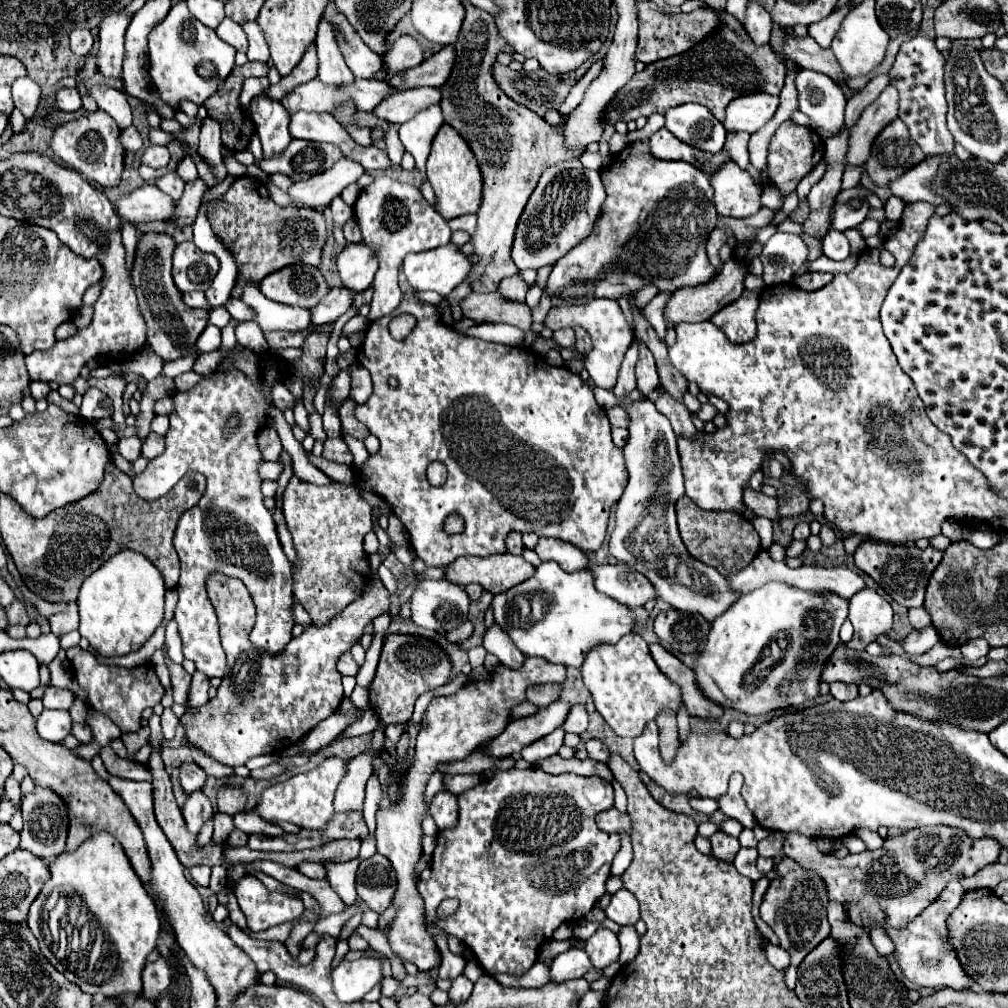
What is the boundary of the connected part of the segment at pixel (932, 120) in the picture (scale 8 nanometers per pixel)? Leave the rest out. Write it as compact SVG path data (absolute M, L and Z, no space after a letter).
M919 32L913 40L905 42L889 70L889 84L899 92L899 118L907 124L911 138L921 146L925 156L953 156L953 136L947 130L945 114L945 86L943 86L943 66L945 58L935 48L935 42Z

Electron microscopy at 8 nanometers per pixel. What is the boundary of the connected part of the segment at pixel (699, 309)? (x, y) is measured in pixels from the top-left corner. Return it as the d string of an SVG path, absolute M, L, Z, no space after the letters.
M729 260L723 264L723 268L719 270L719 274L703 284L703 286L695 286L695 288L681 288L679 292L673 292L669 302L665 304L663 310L663 318L667 324L681 324L681 322L703 322L709 320L715 312L719 312L723 306L731 304L735 298L741 296L743 292L743 278L745 278L745 268L741 264L737 264L735 260Z

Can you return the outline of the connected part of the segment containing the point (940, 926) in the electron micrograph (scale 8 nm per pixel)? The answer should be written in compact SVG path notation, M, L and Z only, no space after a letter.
M953 880L945 886L941 896L935 902L931 902L927 906L927 910L923 910L919 914L919 918L909 922L907 928L895 930L889 926L887 928L879 926L895 942L895 958L897 958L903 974L911 982L915 982L919 986L927 986L927 988L953 988L953 990L963 990L963 988L971 986L971 978L963 972L963 968L955 956L955 950L949 944L949 932L947 932L947 918L959 906L963 894L965 894L965 890L959 884L959 880Z

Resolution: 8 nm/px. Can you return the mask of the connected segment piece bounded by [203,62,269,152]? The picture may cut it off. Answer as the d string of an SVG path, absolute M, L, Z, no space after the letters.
M247 62L245 66L235 66L227 80L219 86L219 90L203 102L207 114L221 120L221 138L225 148L229 148L231 140L231 148L235 152L245 150L251 136L255 134L251 118L245 116L245 110L241 110L239 106L239 96L245 78L267 76L267 70L269 68L265 62Z

